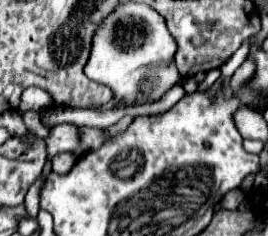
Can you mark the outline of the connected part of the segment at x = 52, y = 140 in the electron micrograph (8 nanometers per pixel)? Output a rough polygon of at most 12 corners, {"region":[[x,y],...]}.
{"region":[[62,123],[50,127],[44,171],[52,173],[52,159],[58,153],[72,151],[76,125]]}

